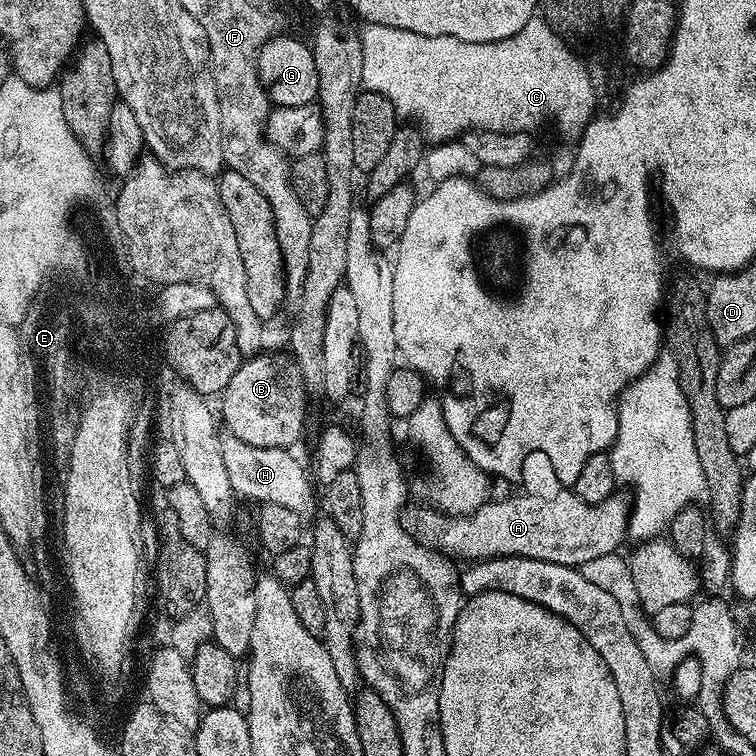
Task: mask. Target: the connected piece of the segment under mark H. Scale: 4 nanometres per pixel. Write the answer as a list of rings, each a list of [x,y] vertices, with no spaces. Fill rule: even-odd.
[[[231,434],[221,439],[220,445],[222,462],[226,462],[226,475],[230,477],[230,486],[237,497],[256,500],[257,505],[286,506],[286,510],[293,510],[302,520],[313,519],[317,515],[318,496],[312,493],[313,481],[310,476],[308,481],[303,466],[291,456],[293,453],[289,449],[252,448]]]

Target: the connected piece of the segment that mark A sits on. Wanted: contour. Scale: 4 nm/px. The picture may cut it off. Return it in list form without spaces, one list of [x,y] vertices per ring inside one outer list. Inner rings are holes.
[[[540,452],[524,455],[518,483],[524,487],[524,492],[506,497],[501,504],[487,502],[471,516],[447,516],[432,506],[409,507],[407,523],[421,544],[439,550],[448,558],[461,556],[464,562],[494,556],[525,556],[581,566],[615,553],[619,544],[626,540],[630,504],[620,494],[613,494],[601,504],[582,502],[571,487],[558,483],[550,458]]]

